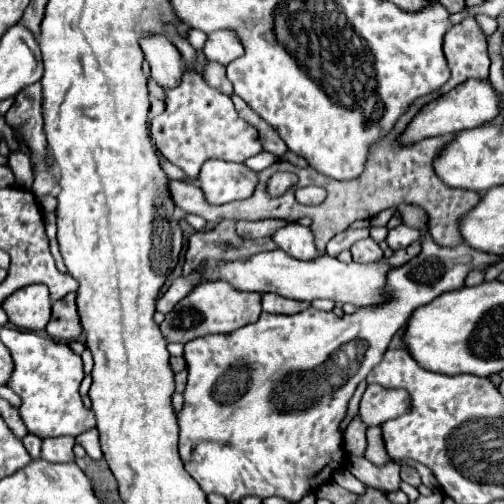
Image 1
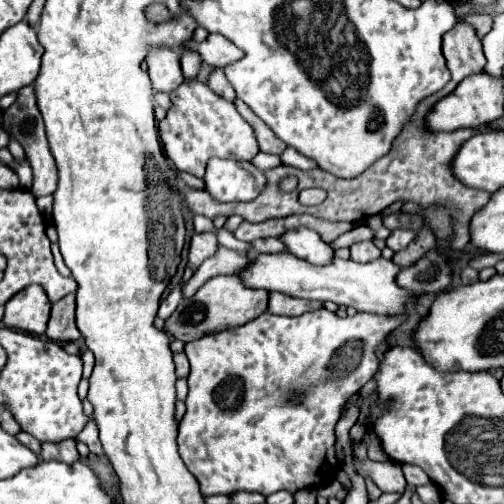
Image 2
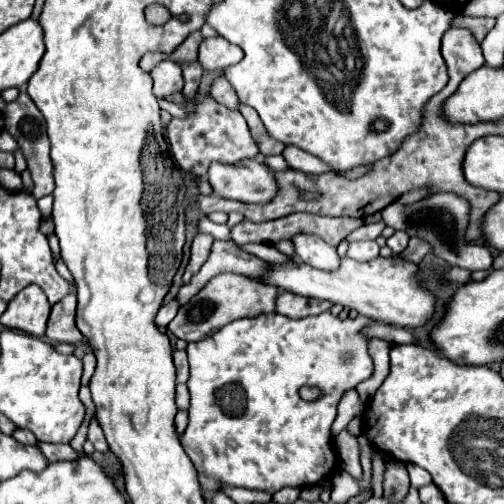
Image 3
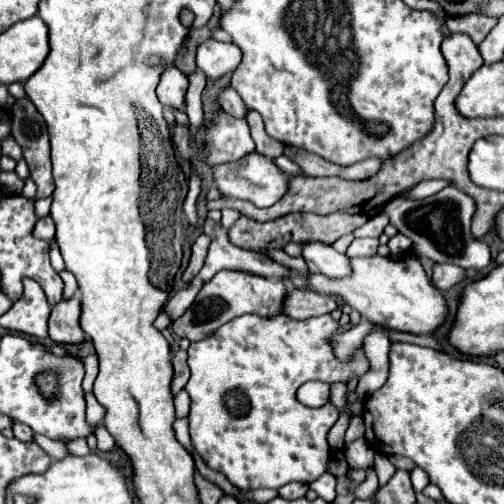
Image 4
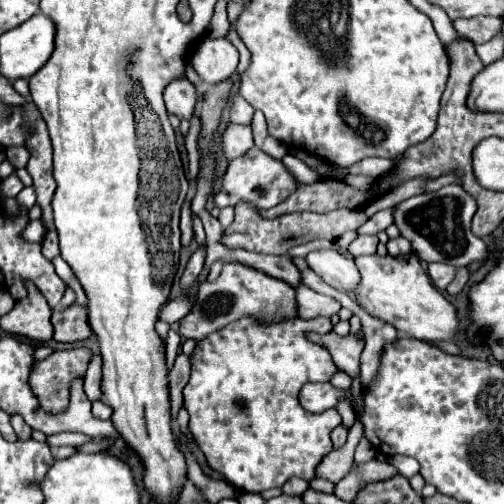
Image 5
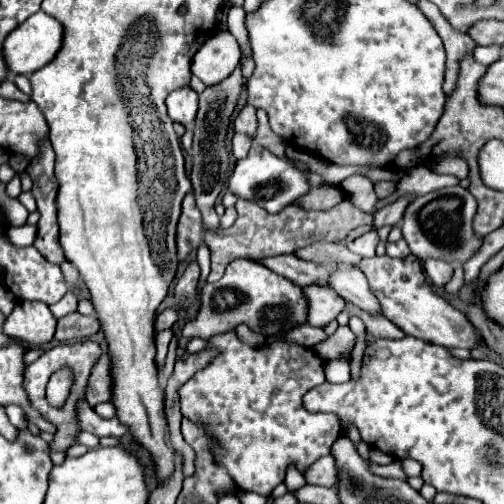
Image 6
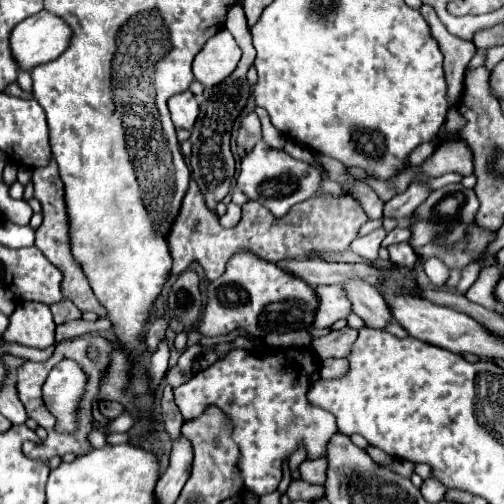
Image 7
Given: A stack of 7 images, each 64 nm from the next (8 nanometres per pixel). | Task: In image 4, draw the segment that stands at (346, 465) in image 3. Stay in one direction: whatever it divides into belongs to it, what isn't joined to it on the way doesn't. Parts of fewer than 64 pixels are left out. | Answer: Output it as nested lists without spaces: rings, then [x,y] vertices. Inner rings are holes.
[[[354,440],[348,446],[344,446],[346,450],[346,464],[350,470],[358,470],[358,468],[366,468],[368,464],[372,464],[374,458],[374,450],[368,444],[368,440]]]

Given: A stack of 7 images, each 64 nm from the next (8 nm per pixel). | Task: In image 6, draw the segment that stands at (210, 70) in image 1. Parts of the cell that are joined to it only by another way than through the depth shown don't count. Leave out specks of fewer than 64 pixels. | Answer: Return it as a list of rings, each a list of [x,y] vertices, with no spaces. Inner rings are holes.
[[[244,106],[234,120],[234,128],[238,132],[246,132],[246,134],[254,136],[254,132],[256,132],[256,108]]]

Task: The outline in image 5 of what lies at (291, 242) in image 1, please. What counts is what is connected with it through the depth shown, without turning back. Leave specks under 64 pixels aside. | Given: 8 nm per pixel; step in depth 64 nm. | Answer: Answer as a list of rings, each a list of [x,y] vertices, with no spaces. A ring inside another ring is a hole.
[[[314,250],[306,256],[306,262],[326,284],[340,292],[348,292],[360,282],[354,260],[340,256],[336,250]]]

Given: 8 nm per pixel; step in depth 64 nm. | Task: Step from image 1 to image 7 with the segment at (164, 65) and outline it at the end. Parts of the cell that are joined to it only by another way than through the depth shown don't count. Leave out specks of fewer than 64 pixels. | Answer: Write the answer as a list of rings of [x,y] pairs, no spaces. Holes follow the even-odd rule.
[[[190,90],[172,96],[168,100],[168,108],[170,108],[172,122],[176,128],[192,128],[198,116],[198,100]]]

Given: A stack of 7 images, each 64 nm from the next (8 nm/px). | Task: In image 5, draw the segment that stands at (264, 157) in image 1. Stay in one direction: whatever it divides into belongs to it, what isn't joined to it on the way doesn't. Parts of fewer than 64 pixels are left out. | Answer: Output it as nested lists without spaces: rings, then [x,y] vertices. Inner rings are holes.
[[[286,154],[284,160],[282,160],[282,164],[294,174],[294,178],[296,178],[298,182],[312,182],[312,180],[318,180],[318,174],[316,174],[314,170],[310,170],[304,162],[300,162],[298,158],[294,158],[292,154]]]

